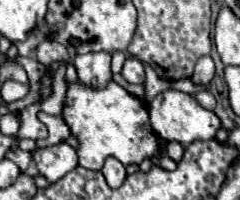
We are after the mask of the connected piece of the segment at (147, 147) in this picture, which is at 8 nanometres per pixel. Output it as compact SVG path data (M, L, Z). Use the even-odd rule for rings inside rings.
M79 81L67 83L61 117L67 123L71 135L79 141L77 147L79 165L85 169L99 171L107 157L115 157L123 165L131 165L131 163L139 165L143 159L151 159L153 155L155 157L169 155L173 161L179 161L179 157L183 157L183 147L179 143L167 143L165 149L161 149L159 137L151 129L145 103L129 95L115 81L109 81L107 87L103 89L93 89Z

